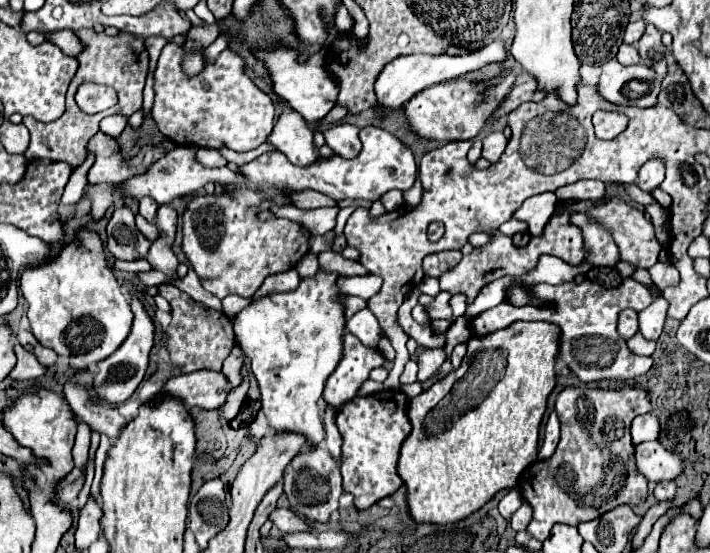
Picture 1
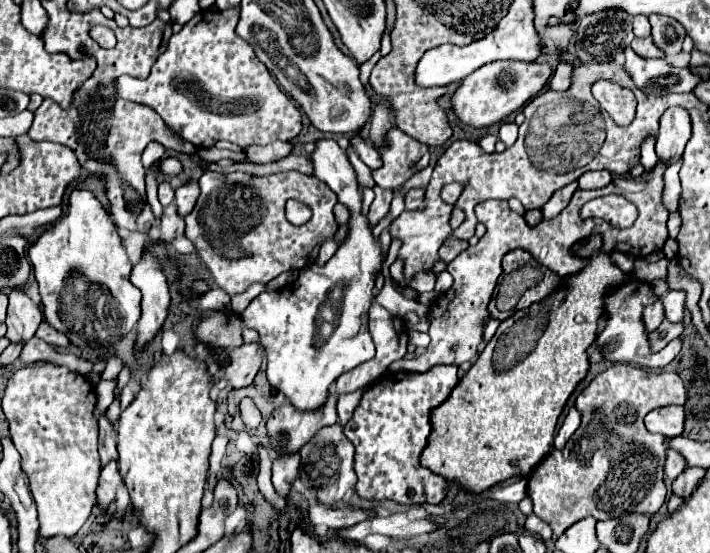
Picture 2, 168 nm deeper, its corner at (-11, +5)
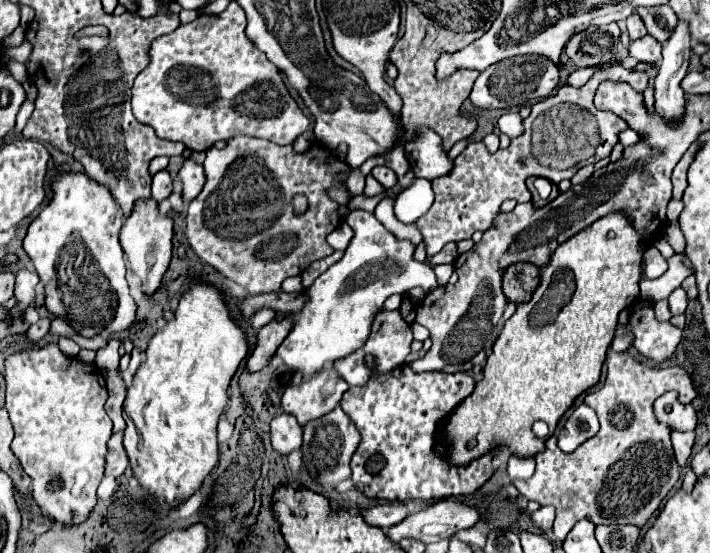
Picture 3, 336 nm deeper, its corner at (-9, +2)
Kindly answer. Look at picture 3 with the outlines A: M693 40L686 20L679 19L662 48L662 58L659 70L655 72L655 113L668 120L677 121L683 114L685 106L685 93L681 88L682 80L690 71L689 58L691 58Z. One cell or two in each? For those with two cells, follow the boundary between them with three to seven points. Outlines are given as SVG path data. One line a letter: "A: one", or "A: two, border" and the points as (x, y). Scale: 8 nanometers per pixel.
A: one

